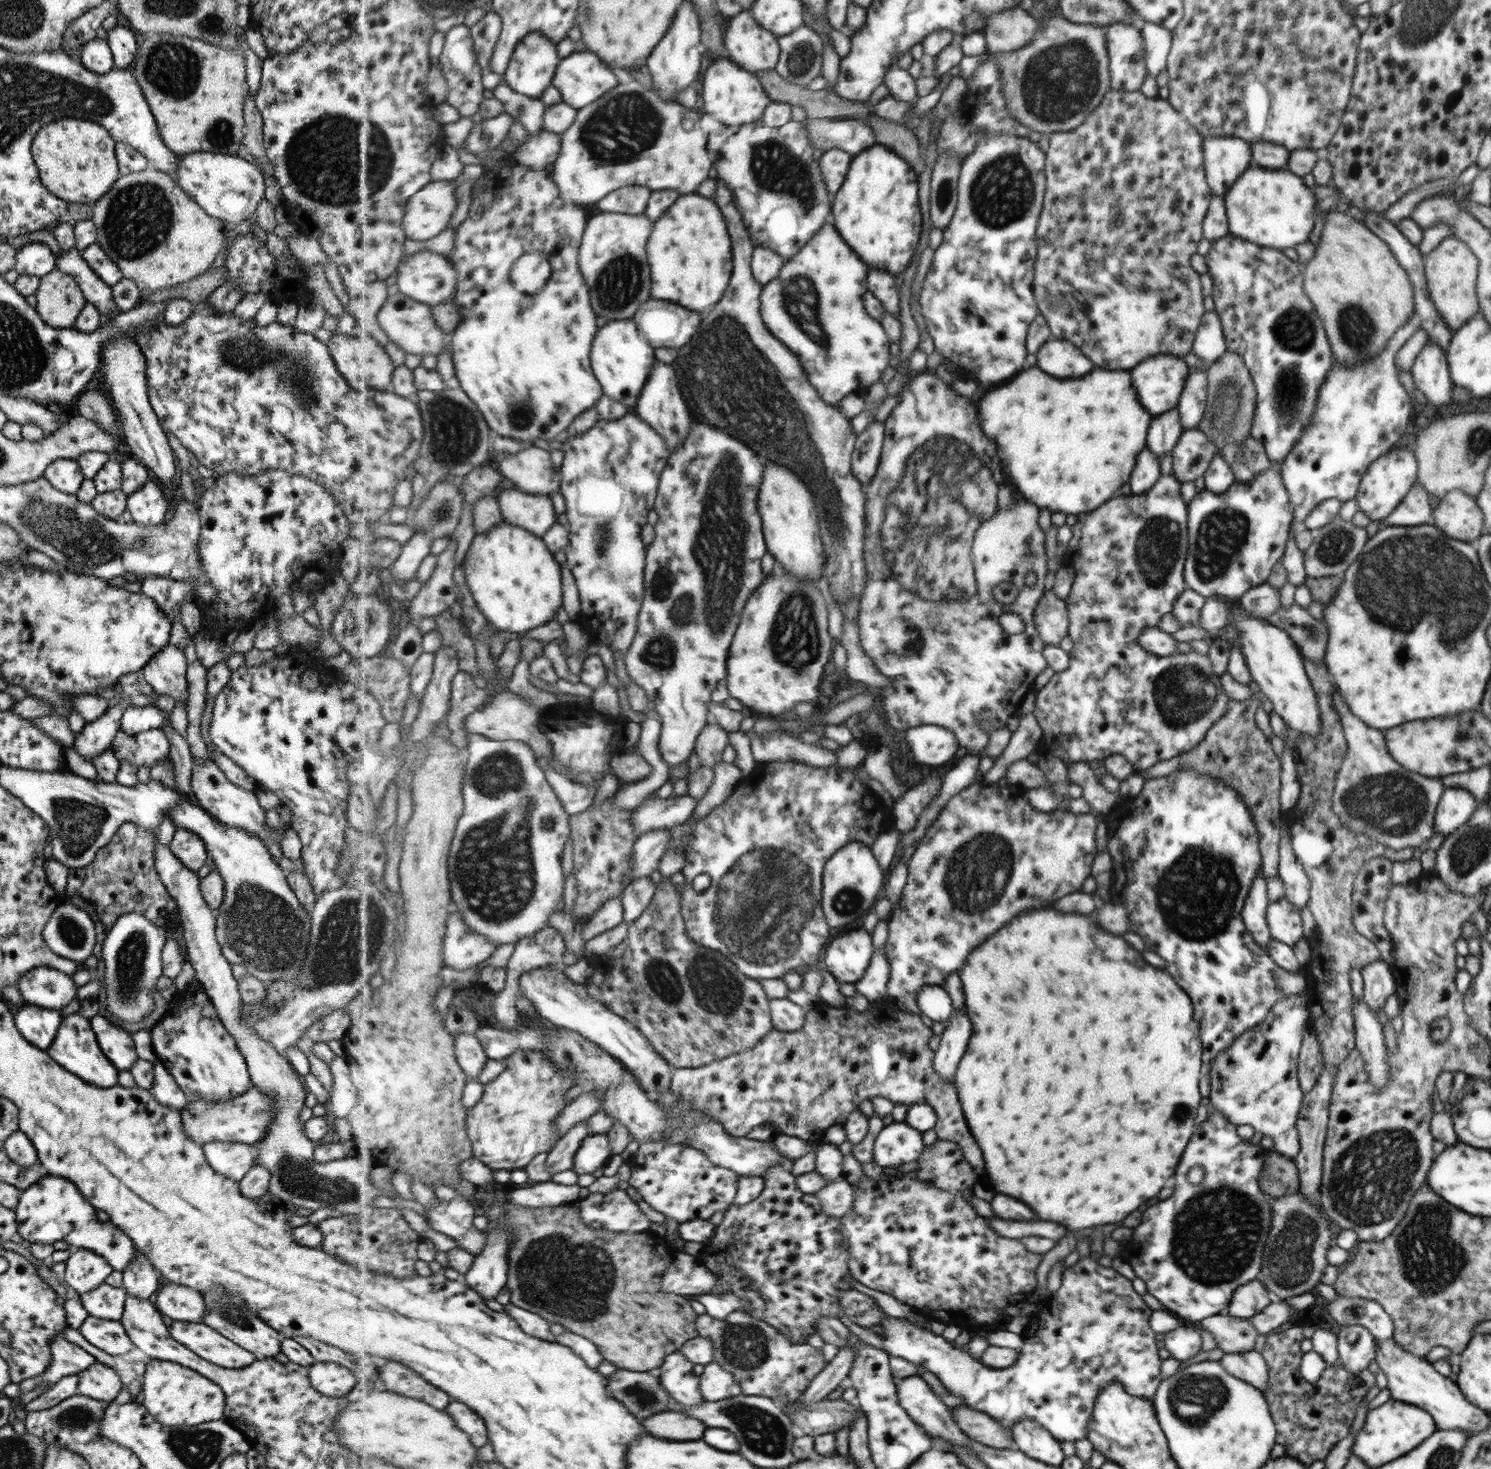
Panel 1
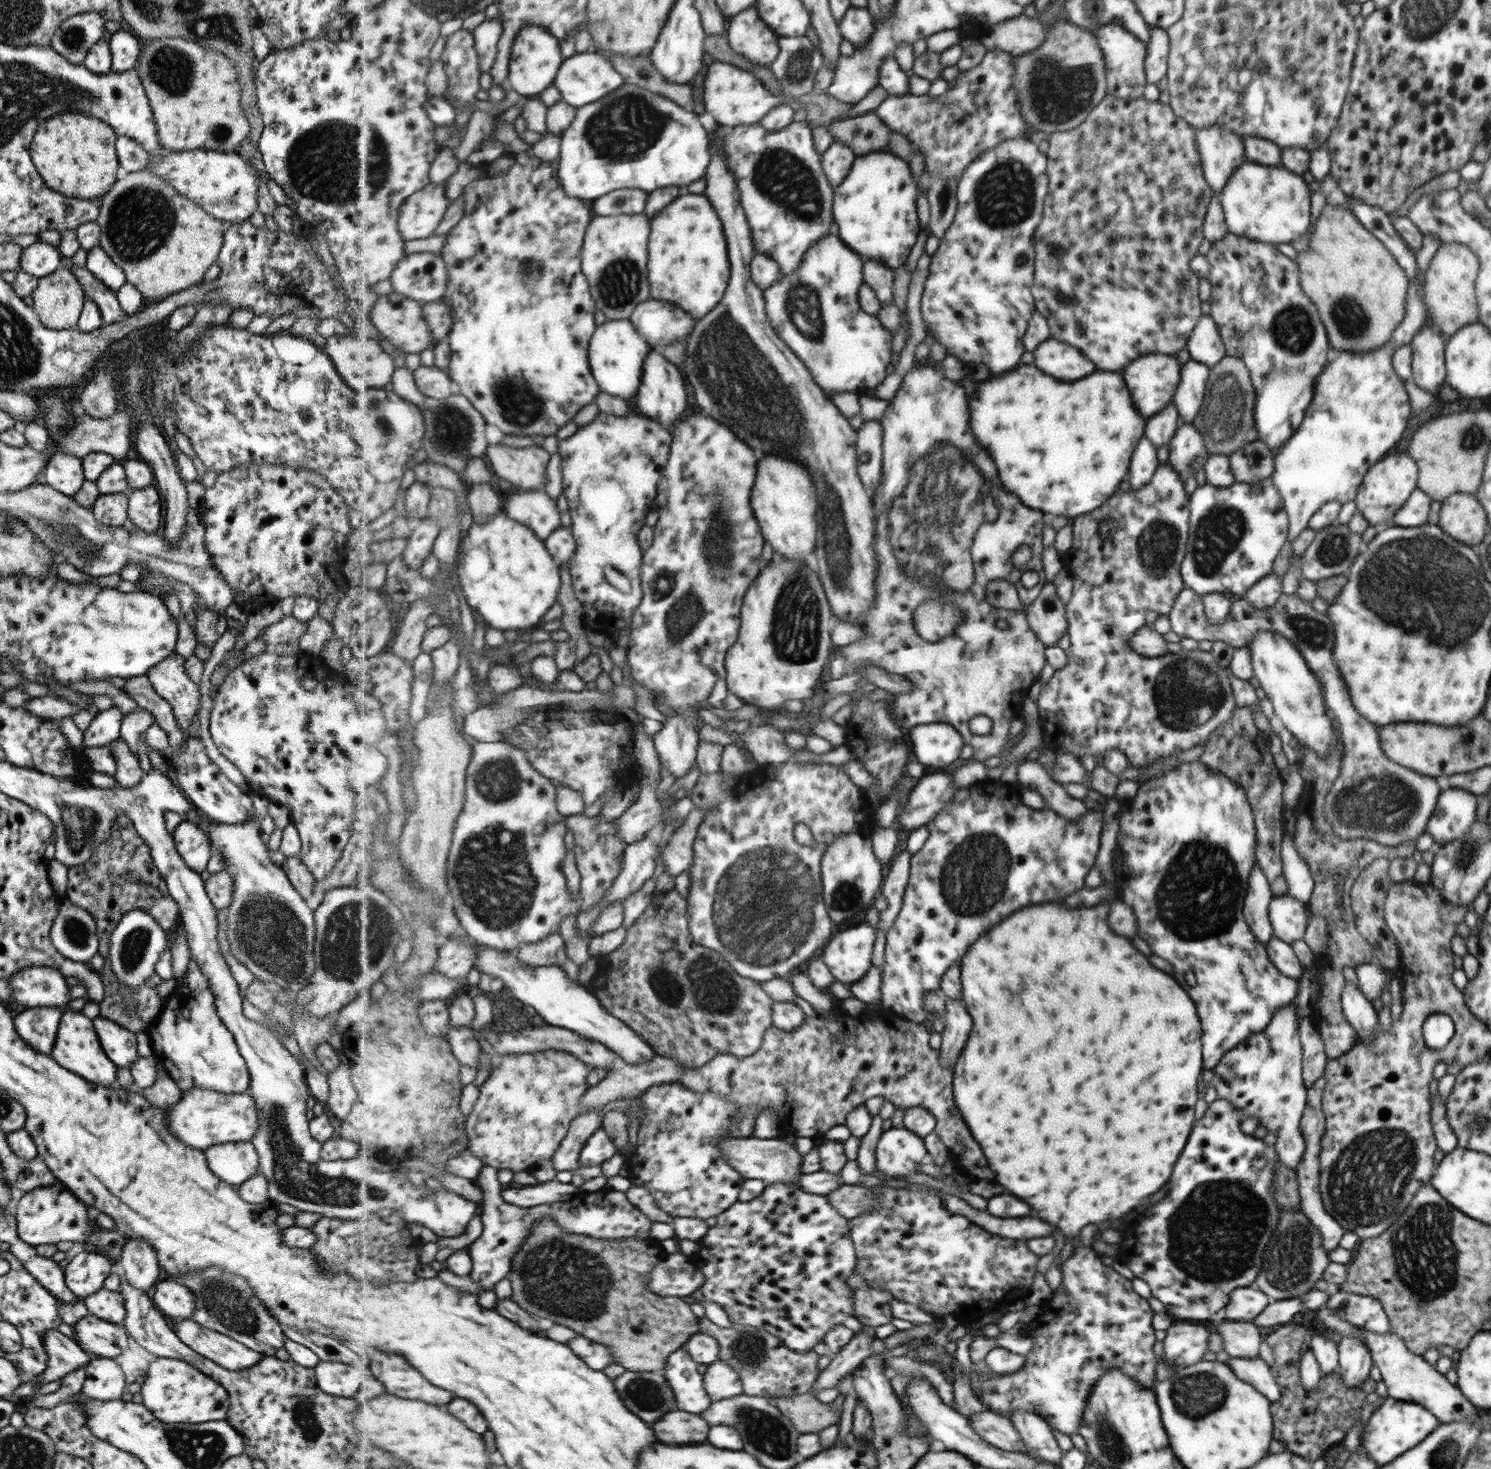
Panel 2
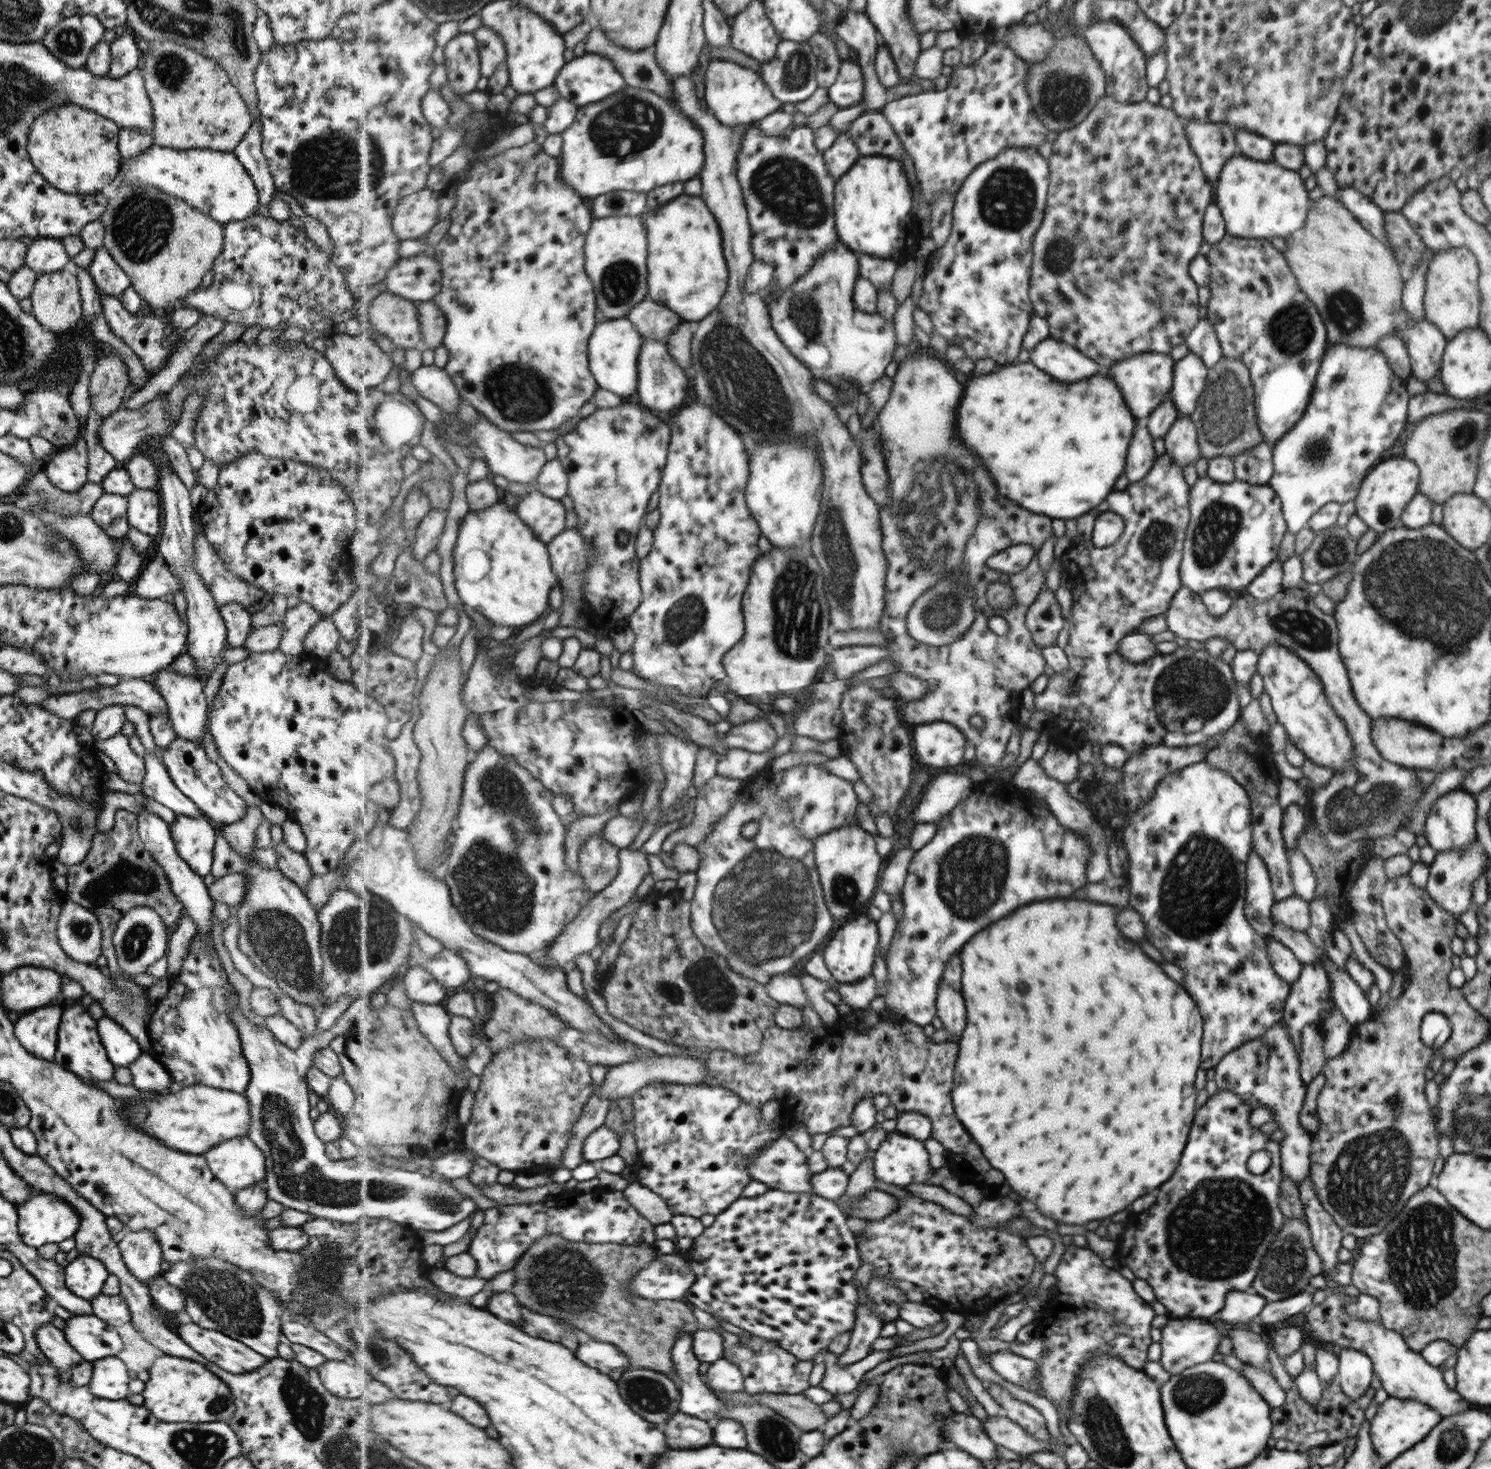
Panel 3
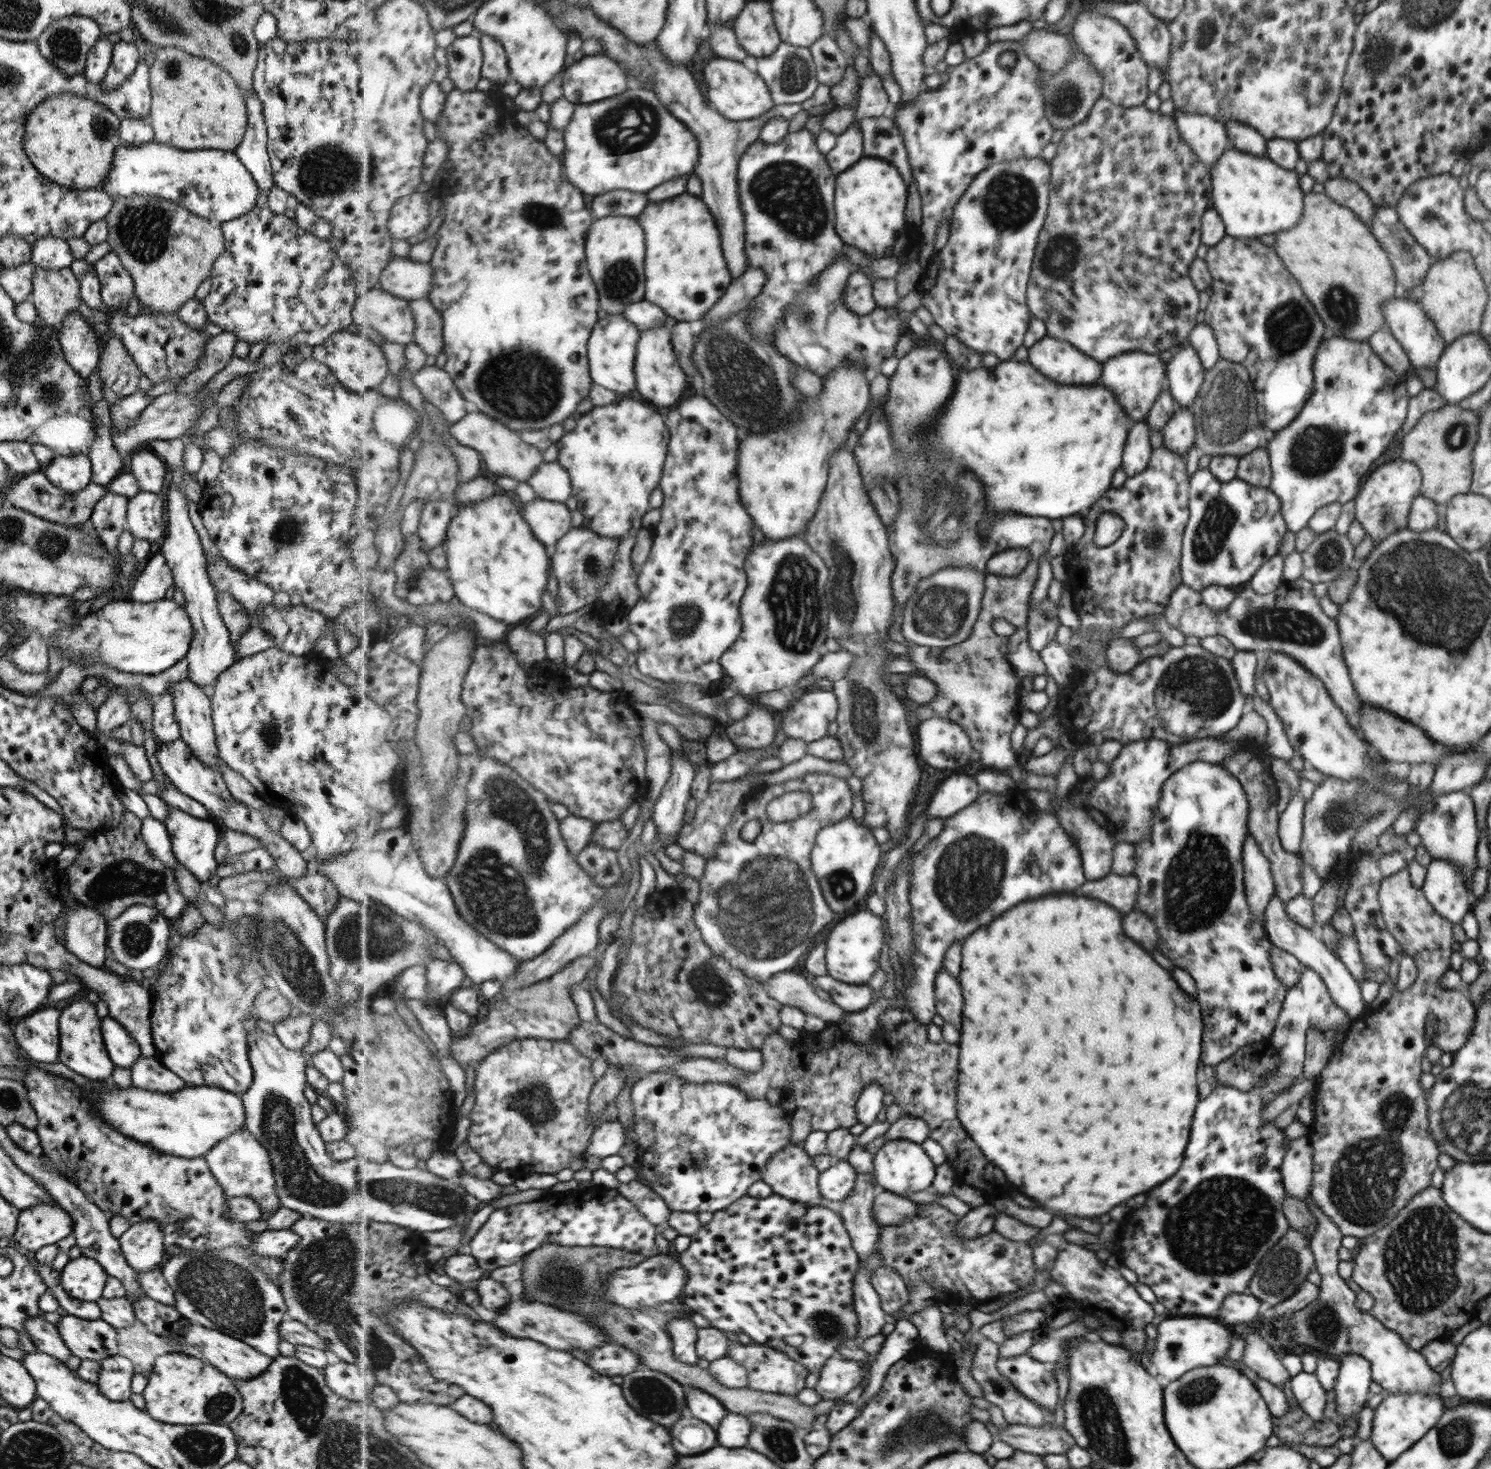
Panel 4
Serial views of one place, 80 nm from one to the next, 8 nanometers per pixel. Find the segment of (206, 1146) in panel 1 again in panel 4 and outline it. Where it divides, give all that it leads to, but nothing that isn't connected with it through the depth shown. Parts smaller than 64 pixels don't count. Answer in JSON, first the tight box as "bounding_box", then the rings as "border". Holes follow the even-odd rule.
{"bounding_box":[203,1128,281,1214],"border":[[[245,1128],[232,1132],[214,1144],[203,1156],[209,1172],[229,1197],[253,1197],[258,1202],[261,1212],[270,1210],[273,1214],[281,1207],[274,1193],[271,1163],[267,1150],[255,1140]]]}

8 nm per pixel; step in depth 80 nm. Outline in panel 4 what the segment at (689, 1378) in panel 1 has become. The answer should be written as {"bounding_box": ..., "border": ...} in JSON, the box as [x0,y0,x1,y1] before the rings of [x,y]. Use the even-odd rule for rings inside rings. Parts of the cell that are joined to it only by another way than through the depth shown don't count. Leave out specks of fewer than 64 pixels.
{"bounding_box":[669,1316,731,1427],"border":[[[690,1316],[673,1318],[669,1330],[674,1340],[674,1354],[679,1362],[697,1364],[700,1358],[698,1354],[699,1328],[694,1326]],[[687,1387],[687,1412],[691,1412],[691,1416],[707,1422],[712,1427],[719,1426],[723,1420],[731,1412],[716,1397],[709,1394],[706,1390],[693,1387]]]}

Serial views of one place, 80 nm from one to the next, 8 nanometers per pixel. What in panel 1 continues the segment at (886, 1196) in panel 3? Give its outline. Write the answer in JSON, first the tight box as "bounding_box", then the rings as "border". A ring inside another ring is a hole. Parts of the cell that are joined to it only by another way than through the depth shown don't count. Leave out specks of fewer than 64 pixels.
{"bounding_box":[814,1180,855,1218],"border":[[[837,1180],[825,1185],[814,1194],[821,1202],[826,1214],[842,1218],[855,1202],[854,1185],[845,1180]]]}

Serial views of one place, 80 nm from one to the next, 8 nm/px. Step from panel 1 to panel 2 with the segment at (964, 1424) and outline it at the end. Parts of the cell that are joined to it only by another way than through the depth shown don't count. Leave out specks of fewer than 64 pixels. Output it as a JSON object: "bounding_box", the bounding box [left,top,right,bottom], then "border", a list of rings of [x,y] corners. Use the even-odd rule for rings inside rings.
{"bounding_box":[968,1410,1027,1453],"border":[[[985,1410],[968,1417],[970,1425],[993,1446],[1007,1452],[1027,1453],[1018,1428],[1009,1417]]]}

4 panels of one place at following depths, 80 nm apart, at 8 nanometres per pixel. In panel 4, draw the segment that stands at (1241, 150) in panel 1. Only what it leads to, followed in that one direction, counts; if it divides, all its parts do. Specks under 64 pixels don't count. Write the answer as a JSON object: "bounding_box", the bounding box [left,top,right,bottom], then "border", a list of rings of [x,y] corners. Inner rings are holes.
{"bounding_box":[1172,110,1230,166],"border":[[[1176,110],[1172,115],[1177,123],[1178,133],[1186,141],[1186,146],[1207,166],[1213,166],[1218,159],[1230,149],[1229,135],[1222,121],[1217,121],[1205,114],[1191,113],[1185,110]]]}

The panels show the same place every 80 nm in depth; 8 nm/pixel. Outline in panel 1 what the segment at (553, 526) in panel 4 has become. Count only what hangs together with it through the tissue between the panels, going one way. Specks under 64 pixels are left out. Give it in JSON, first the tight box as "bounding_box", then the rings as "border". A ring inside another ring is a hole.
{"bounding_box":[496,489,557,537],"border":[[[519,489],[496,492],[504,520],[541,537],[557,523],[551,496],[530,494]]]}

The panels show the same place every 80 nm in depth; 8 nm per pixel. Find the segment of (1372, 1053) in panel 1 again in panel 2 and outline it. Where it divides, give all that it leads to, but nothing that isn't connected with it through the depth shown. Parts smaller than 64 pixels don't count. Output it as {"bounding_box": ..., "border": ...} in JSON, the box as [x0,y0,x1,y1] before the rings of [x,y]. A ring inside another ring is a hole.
{"bounding_box":[1342,983,1377,1042],"border":[[[1353,983],[1342,988],[1342,1013],[1346,1021],[1357,1031],[1359,1040],[1372,1042],[1377,1023],[1377,1011]]]}

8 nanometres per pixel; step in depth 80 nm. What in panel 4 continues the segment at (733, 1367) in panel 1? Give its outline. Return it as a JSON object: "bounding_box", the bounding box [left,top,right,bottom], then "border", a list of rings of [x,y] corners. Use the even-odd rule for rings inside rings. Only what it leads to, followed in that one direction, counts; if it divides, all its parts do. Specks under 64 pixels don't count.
{"bounding_box":[728,1342,810,1395],"border":[[[731,1342],[728,1356],[747,1368],[749,1373],[749,1388],[763,1392],[779,1393],[784,1395],[798,1395],[806,1389],[806,1381],[810,1376],[807,1366],[797,1362],[781,1350],[771,1346],[754,1343],[744,1346],[740,1342]]]}

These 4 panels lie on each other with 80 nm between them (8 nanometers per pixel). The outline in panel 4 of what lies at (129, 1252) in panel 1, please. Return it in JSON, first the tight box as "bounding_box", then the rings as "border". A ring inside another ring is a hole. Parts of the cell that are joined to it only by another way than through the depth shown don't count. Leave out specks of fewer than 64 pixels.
{"bounding_box":[12,1203,72,1253],"border":[[[39,1203],[20,1211],[12,1237],[21,1250],[29,1250],[34,1253],[39,1247],[53,1244],[57,1240],[65,1238],[72,1228],[72,1218],[57,1203]]]}

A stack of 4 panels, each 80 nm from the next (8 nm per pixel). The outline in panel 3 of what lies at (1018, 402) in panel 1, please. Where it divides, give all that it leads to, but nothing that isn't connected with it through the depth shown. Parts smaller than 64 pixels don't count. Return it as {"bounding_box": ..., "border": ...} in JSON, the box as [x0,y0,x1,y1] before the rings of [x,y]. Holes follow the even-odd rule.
{"bounding_box":[959,362,1137,518],"border":[[[1016,362],[1011,365],[1005,365],[995,368],[988,375],[975,376],[967,381],[964,386],[962,402],[959,407],[959,432],[963,434],[963,442],[967,442],[967,446],[973,450],[973,454],[983,454],[979,456],[983,462],[987,462],[987,468],[991,470],[991,474],[995,474],[997,482],[999,482],[999,490],[1003,490],[1003,494],[1007,494],[1007,498],[1015,500],[1016,504],[1022,506],[1025,510],[1035,514],[1053,518],[1075,518],[1089,512],[1094,506],[1103,502],[1107,495],[1115,491],[1114,483],[1117,477],[1125,472],[1126,457],[1135,426],[1137,422],[1134,416],[1127,408],[1124,398],[1121,398],[1119,388],[1115,386],[1115,382],[1103,374],[1105,370],[1095,374],[1095,378],[1087,380],[1079,380],[1073,384],[1061,384],[1055,382],[1051,376],[1047,376],[1037,367],[1028,362]]]}

